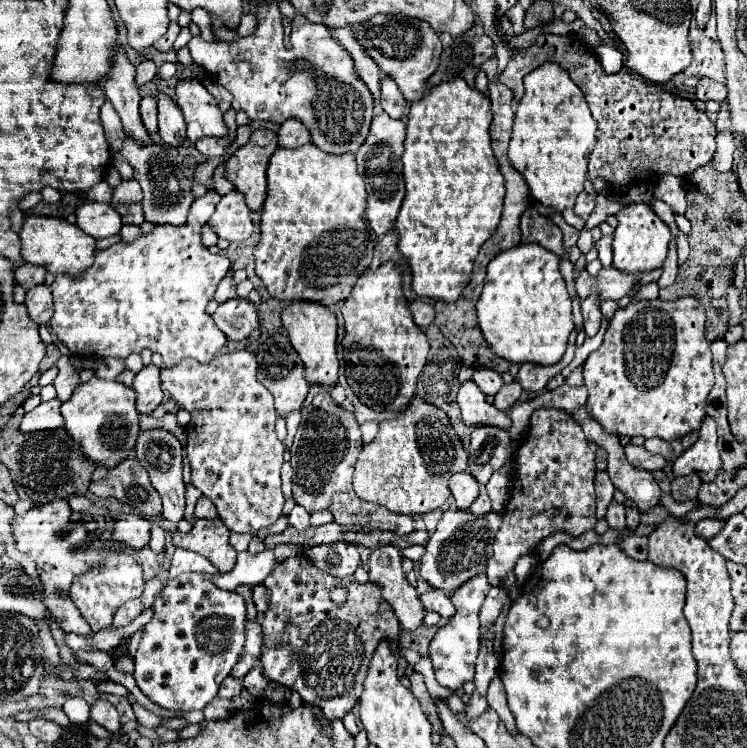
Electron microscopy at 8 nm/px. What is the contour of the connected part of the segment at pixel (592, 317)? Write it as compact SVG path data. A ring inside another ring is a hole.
M592 294L590 298L586 298L582 302L582 316L584 316L584 332L588 338L592 338L602 322L602 314L600 314L600 306L596 302L596 294Z

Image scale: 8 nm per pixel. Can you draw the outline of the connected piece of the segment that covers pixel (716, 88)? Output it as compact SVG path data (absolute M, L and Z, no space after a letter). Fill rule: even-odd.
M700 78L698 86L696 86L696 98L702 100L702 102L708 102L708 100L724 102L726 94L728 94L726 86L720 84L720 82L714 82L710 78Z

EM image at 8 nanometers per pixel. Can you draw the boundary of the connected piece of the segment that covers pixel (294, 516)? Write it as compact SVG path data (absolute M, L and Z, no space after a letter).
M294 506L288 520L290 520L290 526L294 526L298 530L308 530L310 528L310 514L302 506Z

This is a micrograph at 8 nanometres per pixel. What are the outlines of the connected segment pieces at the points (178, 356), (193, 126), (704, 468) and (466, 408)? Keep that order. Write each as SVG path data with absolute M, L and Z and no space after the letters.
M208 190L192 204L192 218L188 218L188 226L156 226L150 234L142 234L134 242L118 242L106 250L98 250L88 274L80 278L68 278L66 274L56 276L50 286L54 296L54 316L50 320L50 328L58 342L62 342L74 356L128 358L132 352L150 348L152 352L164 356L166 368L184 358L192 358L202 364L210 362L228 340L214 324L212 316L206 314L206 306L220 280L226 276L230 260L220 254L212 254L202 246L200 228L208 222L220 198L222 196L216 190Z
M182 80L176 86L176 102L188 126L188 140L196 142L204 136L224 138L228 126L214 96L198 80Z
M706 416L692 448L684 450L680 458L672 462L674 476L688 476L696 472L702 482L714 482L722 466L718 446L716 446L716 422Z
M466 382L460 386L458 404L466 426L498 426L508 430L512 424L506 412L496 410L492 404L484 400L482 390L474 382Z

